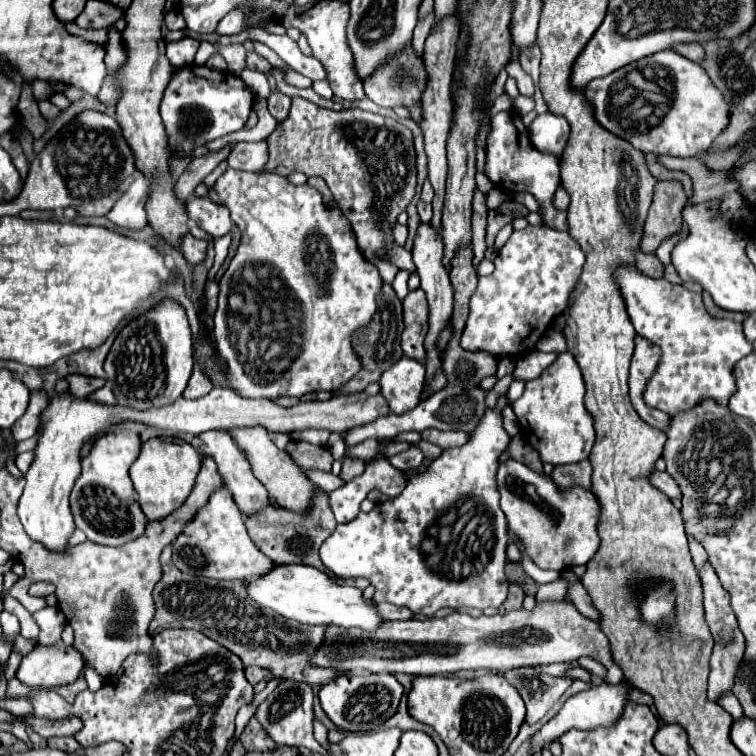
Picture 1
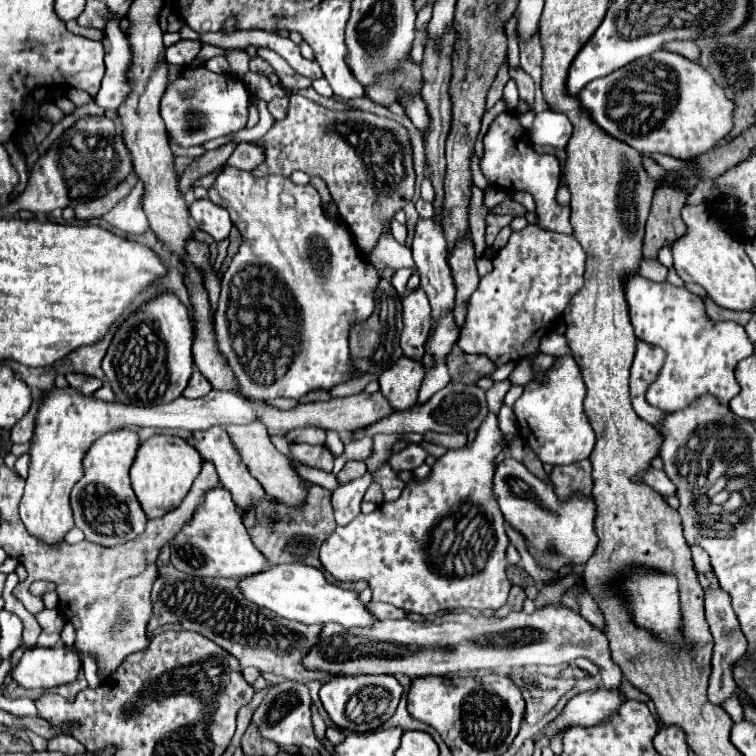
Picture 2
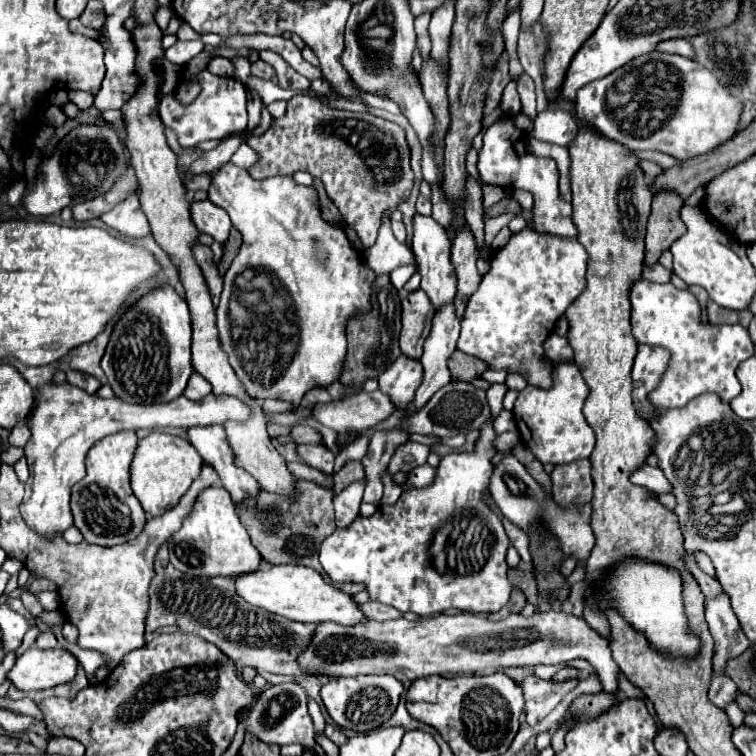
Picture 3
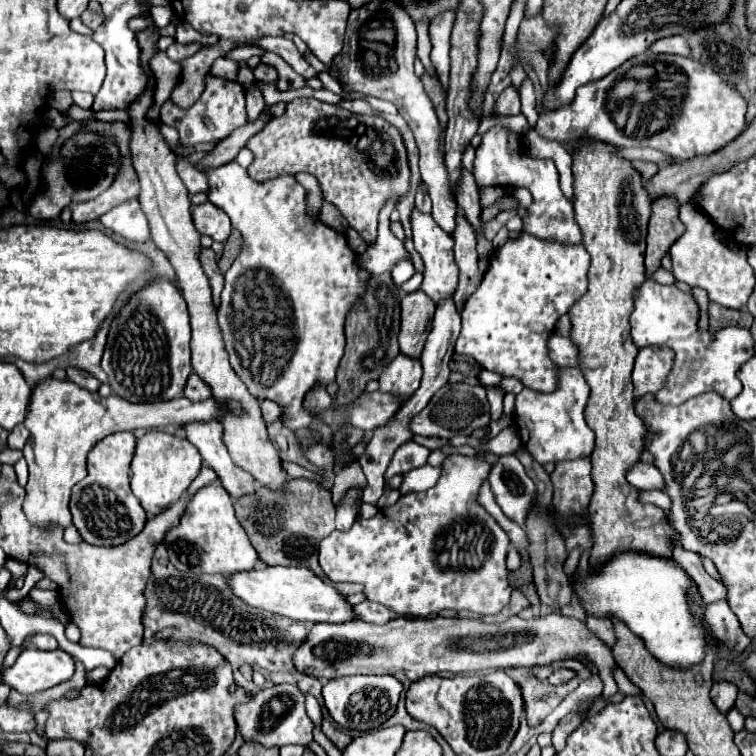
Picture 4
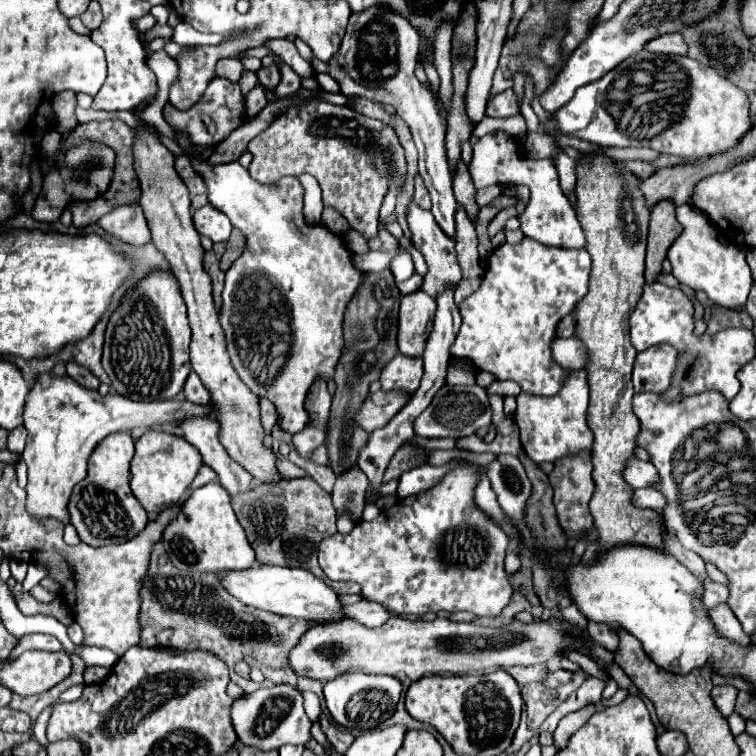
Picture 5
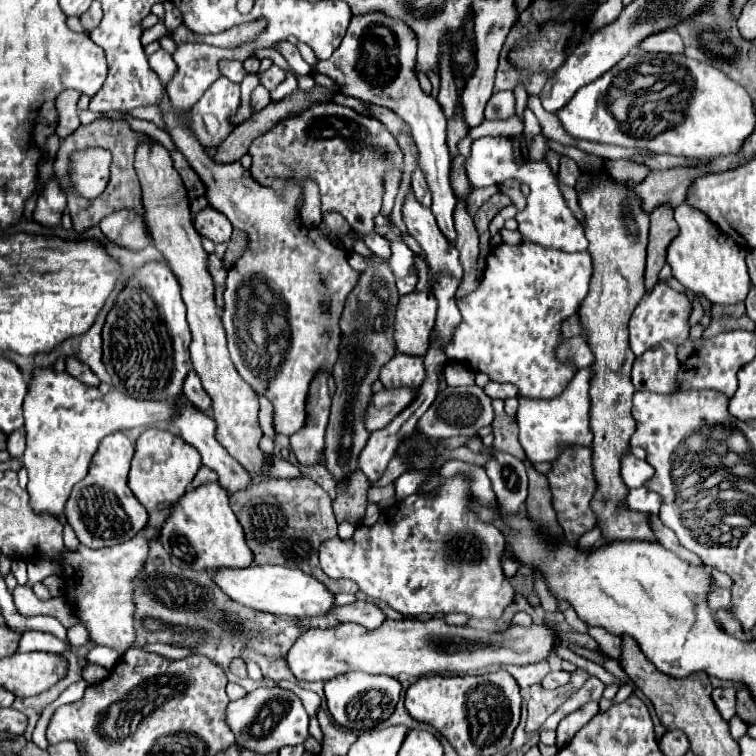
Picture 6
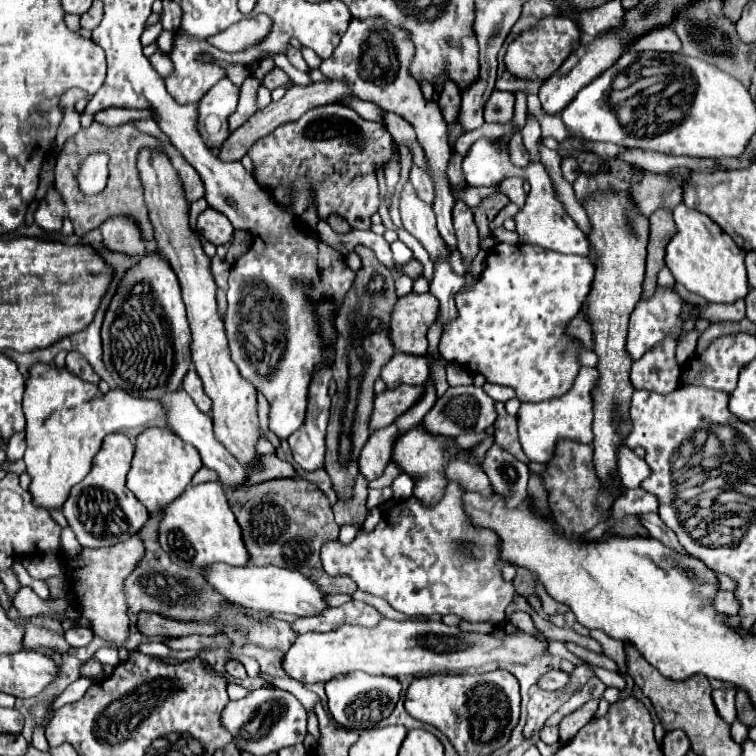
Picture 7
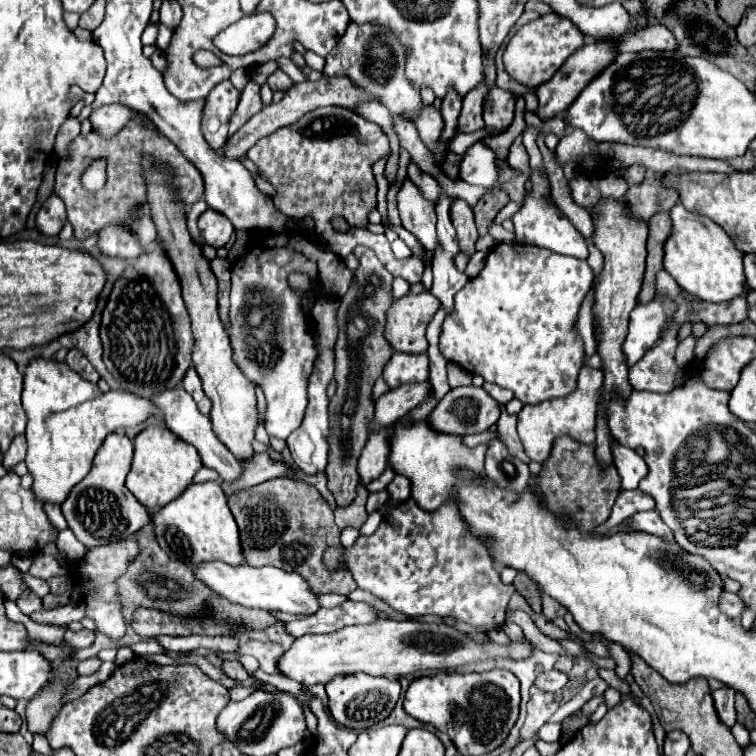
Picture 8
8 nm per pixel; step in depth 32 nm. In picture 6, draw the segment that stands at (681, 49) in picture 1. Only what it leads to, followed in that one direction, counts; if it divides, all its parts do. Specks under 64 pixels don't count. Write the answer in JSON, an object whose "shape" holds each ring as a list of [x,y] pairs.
{"shape":[[[664,30],[664,34],[654,34],[652,38],[646,38],[646,42],[640,42],[640,50],[646,52],[666,52],[666,54],[682,54],[684,44],[676,30]]]}

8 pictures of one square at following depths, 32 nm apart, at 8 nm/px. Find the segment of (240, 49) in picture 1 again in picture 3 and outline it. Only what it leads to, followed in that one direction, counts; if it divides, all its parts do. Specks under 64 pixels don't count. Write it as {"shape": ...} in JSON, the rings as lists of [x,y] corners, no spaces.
{"shape":[[[234,58],[232,62],[234,62],[234,68],[236,68],[234,76],[236,76],[242,84],[246,84],[246,80],[250,78],[250,62],[248,62],[248,58]]]}

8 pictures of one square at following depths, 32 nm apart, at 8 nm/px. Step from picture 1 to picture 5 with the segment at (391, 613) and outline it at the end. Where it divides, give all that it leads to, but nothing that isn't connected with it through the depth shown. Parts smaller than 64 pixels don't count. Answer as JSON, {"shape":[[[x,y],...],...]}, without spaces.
{"shape":[[[360,600],[352,606],[344,606],[344,610],[348,610],[348,620],[358,620],[360,624],[368,628],[382,626],[390,618],[384,606],[380,606],[378,602],[370,602],[370,600]]]}

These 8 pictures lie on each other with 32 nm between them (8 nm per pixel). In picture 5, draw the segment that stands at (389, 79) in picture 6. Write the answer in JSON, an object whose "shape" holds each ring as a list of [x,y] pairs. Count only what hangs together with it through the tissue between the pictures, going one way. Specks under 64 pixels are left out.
{"shape":[[[374,6],[360,14],[352,14],[348,22],[346,36],[340,44],[336,56],[328,62],[314,60],[314,72],[330,74],[338,84],[344,96],[358,96],[396,108],[396,114],[408,124],[416,148],[418,148],[418,166],[426,182],[426,188],[432,198],[432,214],[442,228],[442,232],[454,238],[454,212],[456,198],[452,194],[452,172],[448,166],[444,136],[446,136],[446,118],[440,114],[438,102],[434,96],[418,82],[414,68],[418,62],[418,32],[398,14],[390,14],[386,8]]]}

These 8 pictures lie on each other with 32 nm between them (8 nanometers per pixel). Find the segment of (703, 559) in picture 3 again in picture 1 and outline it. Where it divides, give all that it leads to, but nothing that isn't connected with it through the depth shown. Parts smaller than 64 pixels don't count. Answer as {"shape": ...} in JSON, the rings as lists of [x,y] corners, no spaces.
{"shape":[[[689,539],[688,544],[692,560],[697,570],[700,570],[708,560],[708,555],[702,545],[699,542],[696,542],[696,540]]]}

